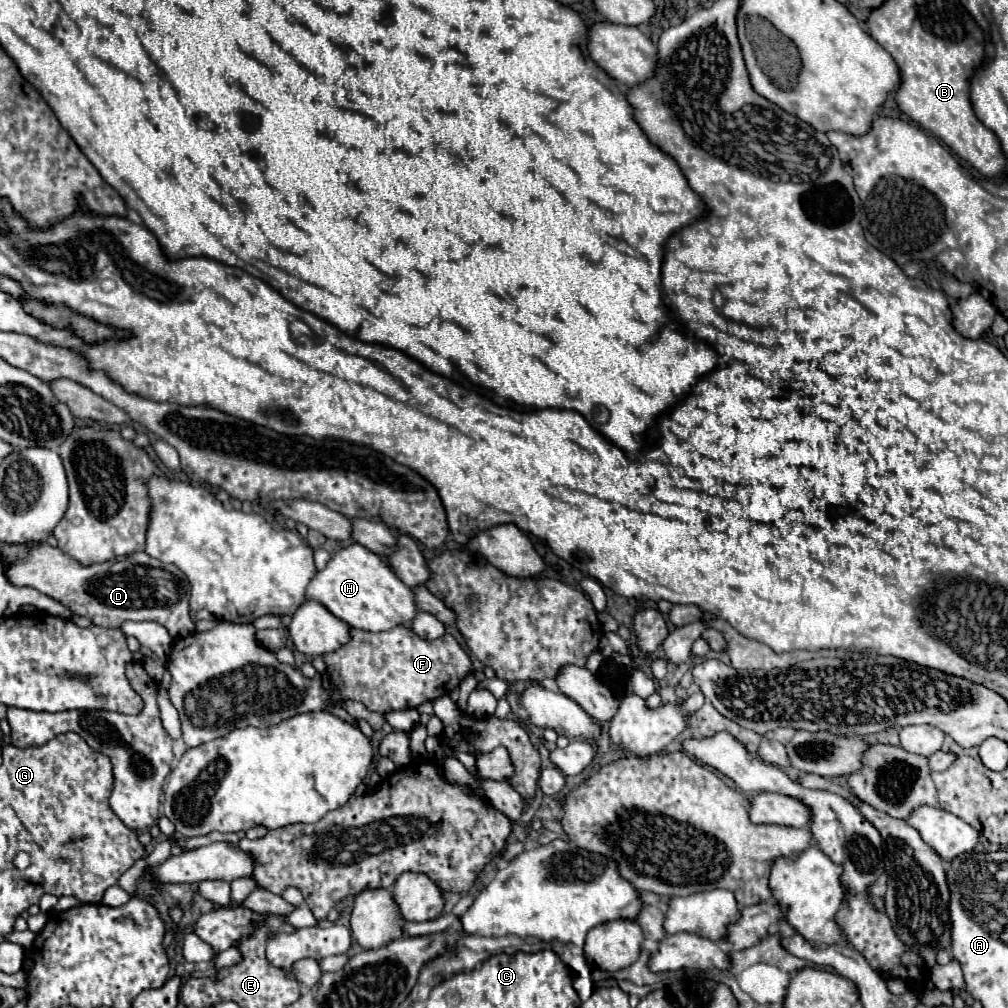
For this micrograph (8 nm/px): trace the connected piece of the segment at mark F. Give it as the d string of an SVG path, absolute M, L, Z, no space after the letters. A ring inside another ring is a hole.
M395 626L387 632L365 632L351 628L349 642L339 650L325 654L331 684L341 698L357 700L373 712L417 708L425 700L449 694L473 670L471 658L459 642L445 634L437 640L423 640L407 626Z

